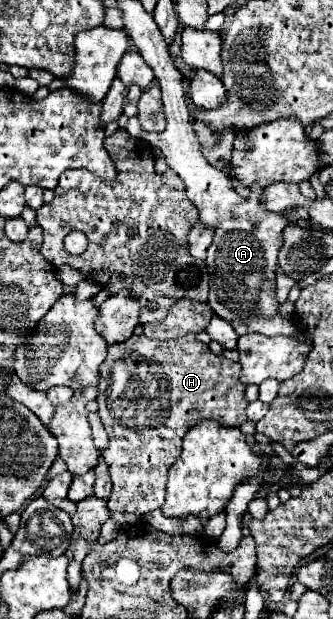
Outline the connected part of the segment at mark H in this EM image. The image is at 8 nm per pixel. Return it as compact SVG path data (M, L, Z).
M132 335L116 347L108 347L108 357L100 367L98 383L98 415L106 427L110 445L102 451L112 477L112 493L108 497L110 515L134 513L144 515L164 505L168 469L182 451L184 435L200 421L212 419L224 425L242 425L246 421L248 401L244 397L246 385L240 381L240 363L226 359L224 355L210 353L208 345L198 339L172 339L152 341L146 335Z

